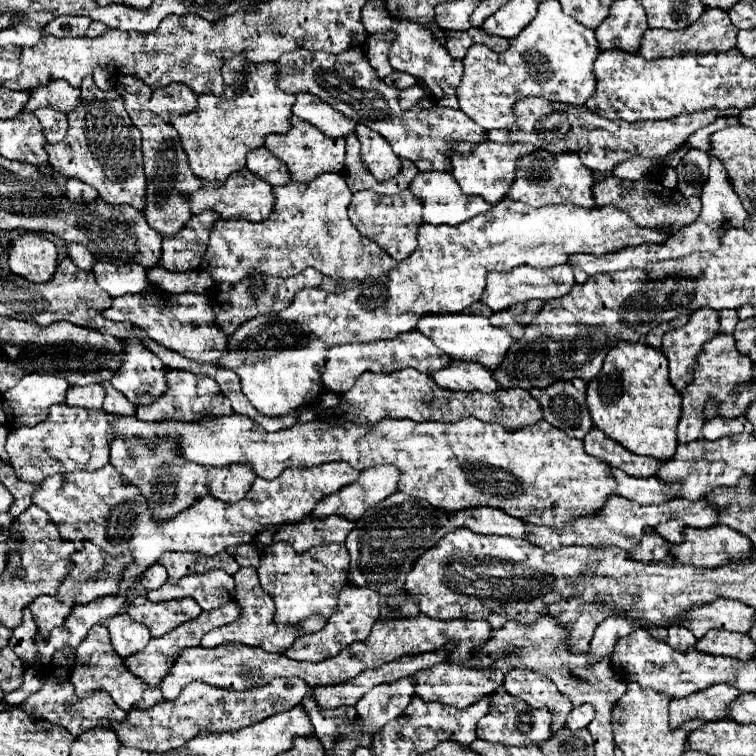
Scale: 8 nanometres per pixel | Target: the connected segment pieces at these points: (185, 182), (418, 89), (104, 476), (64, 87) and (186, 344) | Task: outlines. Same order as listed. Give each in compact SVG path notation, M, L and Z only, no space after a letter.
M131 74L119 76L115 90L121 94L129 118L143 134L143 168L147 176L147 188L145 188L147 206L143 210L145 220L155 232L161 234L161 238L173 238L189 220L191 216L189 196L197 192L197 188L201 188L203 180L193 176L193 172L189 172L189 164L185 160L185 152L181 148L175 128L161 120L157 114L145 112L145 104L149 102L149 96L153 90L143 80Z
M415 84L415 86L409 88L409 90L403 90L403 92L401 92L401 94L403 94L401 106L403 106L403 108L411 108L413 104L417 104L417 102L423 98L423 92L425 92L425 96L429 94L429 90L427 90L425 86L421 86L421 84Z
M327 462L313 468L289 468L281 472L275 480L255 478L247 496L235 504L215 500L213 496L197 498L187 510L179 512L169 520L157 520L151 514L149 502L143 498L135 484L129 484L123 474L107 464L97 472L69 472L61 476L49 476L39 484L39 490L33 494L33 504L49 514L57 526L61 538L71 540L77 550L83 548L85 540L95 542L109 556L131 556L133 562L125 566L119 580L119 592L115 596L101 596L89 604L75 604L71 614L65 618L61 628L53 628L49 638L41 632L35 634L33 642L37 646L37 662L23 664L25 670L45 670L53 662L53 654L61 648L77 648L87 636L93 624L99 624L111 616L117 616L125 608L129 590L135 586L137 576L153 566L165 552L201 552L215 556L225 550L233 550L241 544L253 540L253 534L269 526L293 524L309 516L319 500L341 490L347 484L353 484L359 476L359 470L353 470L345 462Z
M53 80L45 84L45 88L33 88L31 98L25 104L25 110L39 110L39 108L53 108L57 112L73 112L79 108L79 88L65 84L65 80Z
M145 290L139 294L113 298L111 308L103 310L101 314L113 322L131 322L133 326L145 330L147 336L157 344L179 352L193 362L213 362L225 352L227 336L217 330L215 314L205 294L169 294Z

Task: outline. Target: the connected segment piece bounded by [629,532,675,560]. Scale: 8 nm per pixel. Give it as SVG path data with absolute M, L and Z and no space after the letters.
M645 534L641 540L641 548L635 548L629 552L637 560L675 560L669 556L669 546L665 538L659 538L653 534Z

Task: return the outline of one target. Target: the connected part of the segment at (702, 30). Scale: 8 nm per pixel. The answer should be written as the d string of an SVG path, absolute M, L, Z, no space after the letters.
M707 8L703 12L703 16L693 22L689 28L685 30L647 30L643 34L643 40L641 40L641 54L645 58L657 58L657 56L673 56L675 52L727 52L735 46L735 40L737 40L737 28L733 26L733 22L729 20L727 12L721 10L721 8Z

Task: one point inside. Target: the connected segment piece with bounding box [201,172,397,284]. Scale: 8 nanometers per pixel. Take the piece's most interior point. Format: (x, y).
(309, 227)

